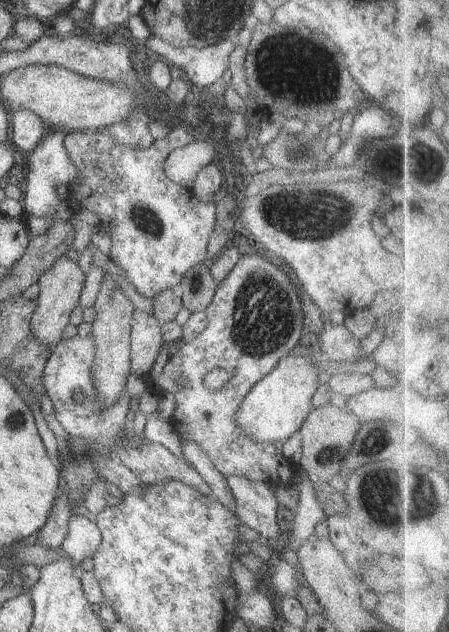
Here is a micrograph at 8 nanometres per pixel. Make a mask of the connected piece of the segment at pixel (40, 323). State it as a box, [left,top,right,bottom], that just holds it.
[31,254,86,352]

